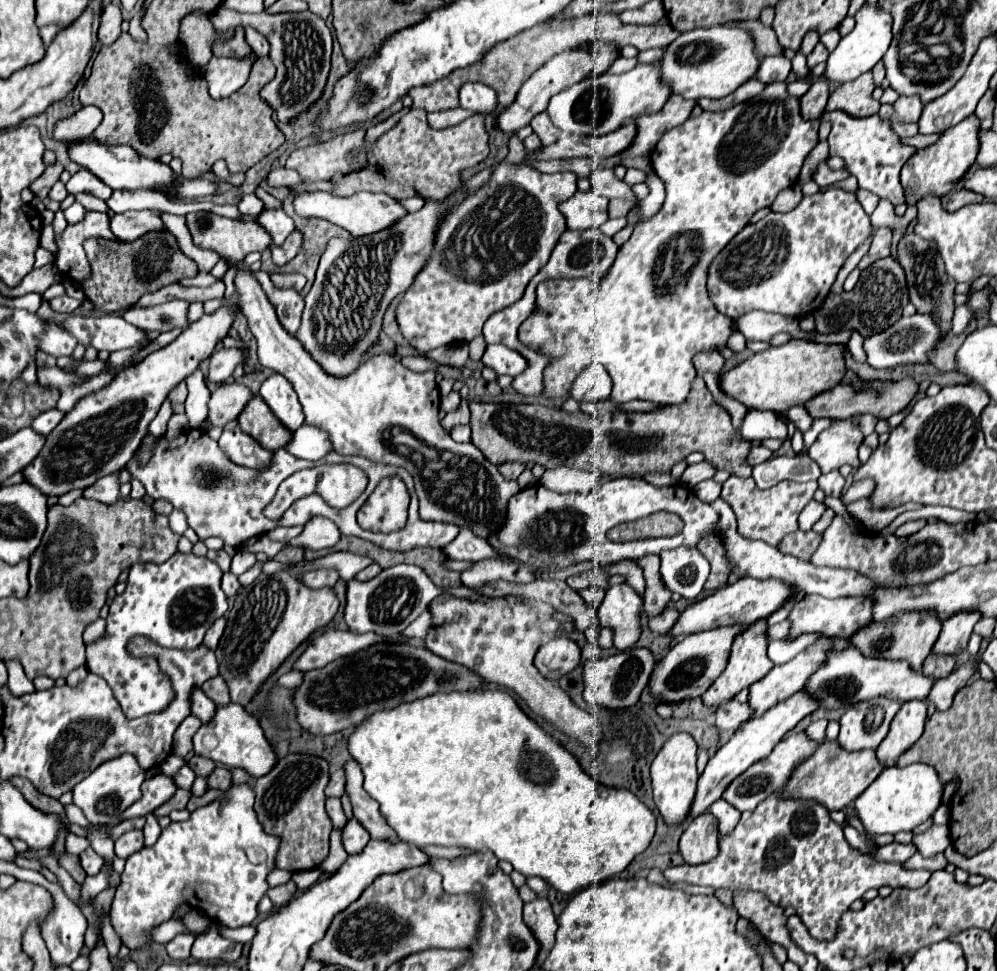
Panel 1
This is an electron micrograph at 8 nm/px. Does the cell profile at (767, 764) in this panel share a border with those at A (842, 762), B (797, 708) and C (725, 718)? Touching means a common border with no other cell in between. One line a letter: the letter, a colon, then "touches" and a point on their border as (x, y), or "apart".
A: touches (800, 763)
B: touches (751, 765)
C: apart

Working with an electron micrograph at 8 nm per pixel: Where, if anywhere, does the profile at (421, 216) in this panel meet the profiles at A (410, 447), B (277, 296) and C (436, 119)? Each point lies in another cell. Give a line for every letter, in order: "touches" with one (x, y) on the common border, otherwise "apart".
A: touches (319, 363)
B: touches (300, 315)
C: apart

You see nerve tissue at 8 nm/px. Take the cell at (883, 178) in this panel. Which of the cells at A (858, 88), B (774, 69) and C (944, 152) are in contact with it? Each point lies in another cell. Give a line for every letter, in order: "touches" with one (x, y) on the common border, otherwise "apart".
A: touches (850, 116)
B: apart
C: touches (900, 177)

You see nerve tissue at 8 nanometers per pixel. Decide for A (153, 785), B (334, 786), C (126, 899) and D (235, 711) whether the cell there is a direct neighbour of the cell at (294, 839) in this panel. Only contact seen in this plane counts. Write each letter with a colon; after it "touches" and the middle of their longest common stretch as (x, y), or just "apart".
A: apart
B: touches (326, 785)
C: touches (262, 827)
D: touches (269, 772)

